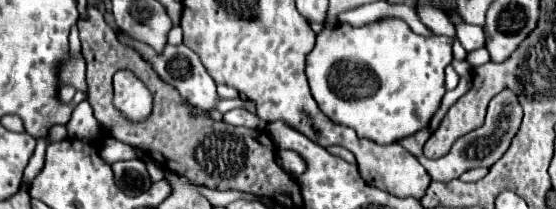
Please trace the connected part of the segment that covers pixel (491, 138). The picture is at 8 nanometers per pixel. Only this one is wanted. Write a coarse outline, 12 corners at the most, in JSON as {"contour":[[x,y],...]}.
{"contour":[[510,91],[490,101],[480,129],[444,157],[418,155],[438,181],[492,167],[520,127],[522,107]]}

